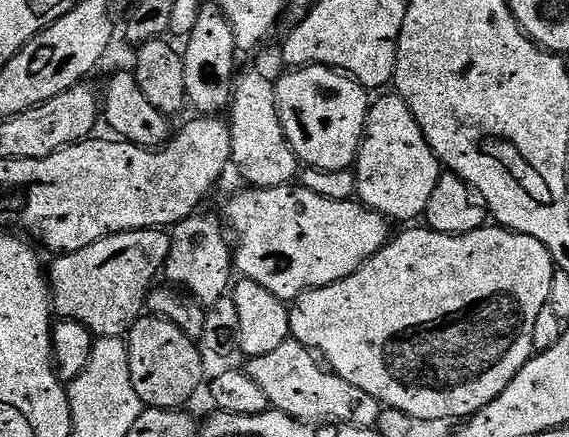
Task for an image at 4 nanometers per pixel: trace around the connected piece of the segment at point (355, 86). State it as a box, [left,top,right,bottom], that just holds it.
[274,65,372,171]

